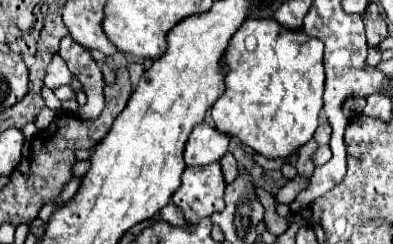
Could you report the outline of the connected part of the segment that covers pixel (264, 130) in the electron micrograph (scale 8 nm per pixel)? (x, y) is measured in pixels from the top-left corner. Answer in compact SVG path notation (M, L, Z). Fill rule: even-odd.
M247 19L233 35L225 63L229 65L229 73L225 77L225 93L211 107L213 121L219 131L239 137L241 143L271 159L287 159L297 151L297 147L313 139L313 133L319 125L319 111L323 109L325 85L323 43L319 39L307 37L301 29L287 29L275 19Z

